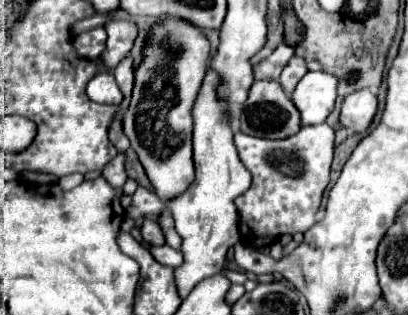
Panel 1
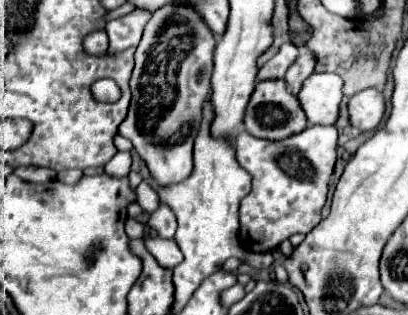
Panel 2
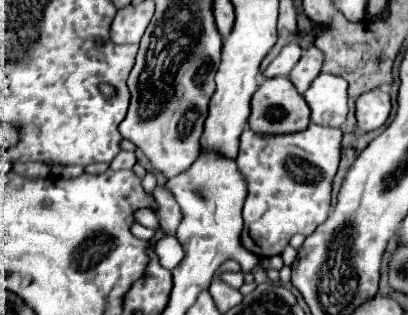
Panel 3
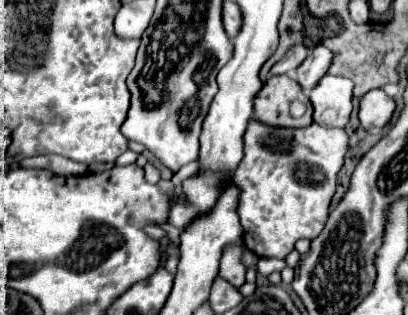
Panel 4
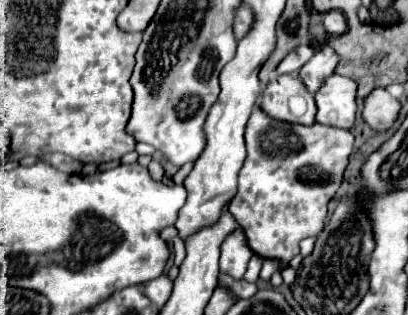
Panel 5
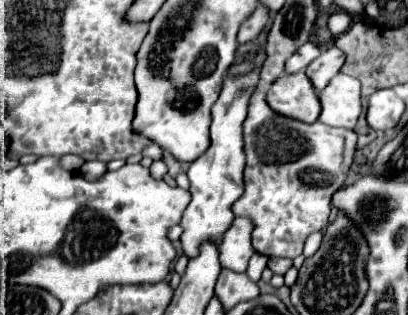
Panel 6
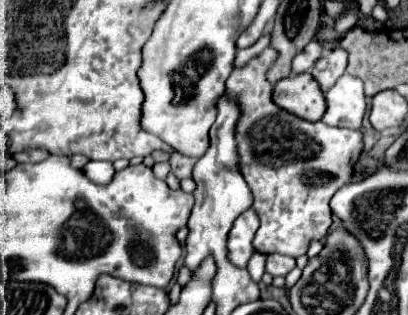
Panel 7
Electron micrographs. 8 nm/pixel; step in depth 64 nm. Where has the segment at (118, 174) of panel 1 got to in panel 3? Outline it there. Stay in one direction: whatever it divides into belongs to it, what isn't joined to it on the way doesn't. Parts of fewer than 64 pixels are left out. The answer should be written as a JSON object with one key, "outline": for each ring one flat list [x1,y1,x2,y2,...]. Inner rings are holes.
{"outline":[[122,150,122,152,112,160,110,168,112,168,112,170,122,170,122,168,132,168,134,164,136,164,136,154]]}

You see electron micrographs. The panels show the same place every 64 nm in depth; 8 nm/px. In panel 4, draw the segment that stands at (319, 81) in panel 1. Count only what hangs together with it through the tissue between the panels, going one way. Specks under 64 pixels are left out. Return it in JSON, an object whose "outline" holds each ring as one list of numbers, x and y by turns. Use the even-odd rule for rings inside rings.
{"outline":[[326,74,310,92,310,102,314,106,314,122,320,126,344,128,350,122,352,88,352,80]]}

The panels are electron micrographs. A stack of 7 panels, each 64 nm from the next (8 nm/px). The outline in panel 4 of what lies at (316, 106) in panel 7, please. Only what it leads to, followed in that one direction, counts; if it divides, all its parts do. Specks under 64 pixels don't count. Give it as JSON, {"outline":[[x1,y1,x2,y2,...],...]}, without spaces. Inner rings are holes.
{"outline":[[270,76,254,100,254,118,282,128,312,124,312,102,290,76]]}

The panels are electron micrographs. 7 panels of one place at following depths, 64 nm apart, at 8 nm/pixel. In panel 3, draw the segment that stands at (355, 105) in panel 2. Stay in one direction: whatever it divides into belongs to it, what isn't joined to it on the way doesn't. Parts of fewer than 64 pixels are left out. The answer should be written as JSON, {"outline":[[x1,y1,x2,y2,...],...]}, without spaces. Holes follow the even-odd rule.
{"outline":[[370,90,366,94,362,94,356,102,356,120,358,120,358,126,364,130,364,132,370,132,370,130,376,130,380,128,388,116,390,116,390,110,392,110,392,102,390,102,390,96,382,90]]}

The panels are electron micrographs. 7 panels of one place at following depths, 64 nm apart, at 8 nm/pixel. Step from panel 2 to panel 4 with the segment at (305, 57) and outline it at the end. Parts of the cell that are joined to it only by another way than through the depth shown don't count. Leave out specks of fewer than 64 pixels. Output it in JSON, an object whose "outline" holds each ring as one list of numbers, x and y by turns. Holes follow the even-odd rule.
{"outline":[[318,44,314,48,314,54,308,56,298,66,298,70,294,72,294,78,298,80,304,92,310,92,320,82,320,78,328,72,330,64,332,64,332,52,328,52,328,48,324,48,322,44]]}

